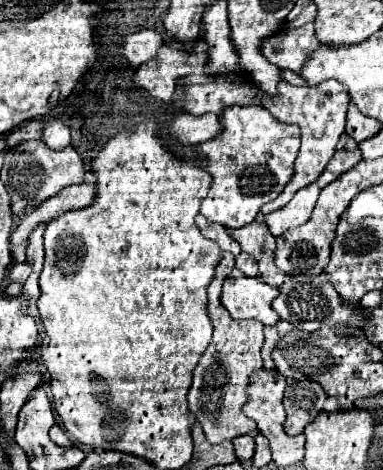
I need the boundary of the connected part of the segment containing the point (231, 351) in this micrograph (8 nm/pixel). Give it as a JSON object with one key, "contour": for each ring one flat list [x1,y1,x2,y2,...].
{"contour":[[224,251,222,261,216,269,216,277,208,287,208,317,214,325,212,343,206,353,202,353,200,363,194,369,192,387,188,391,188,407,194,417,204,427,204,435,210,443,222,443,226,439,234,439,238,435,246,435,256,431,254,419,242,413,242,405,248,401,248,385,254,371,262,369,262,343,264,343,264,325,260,321,234,321,220,301,222,283,226,275,234,269,234,255]]}

